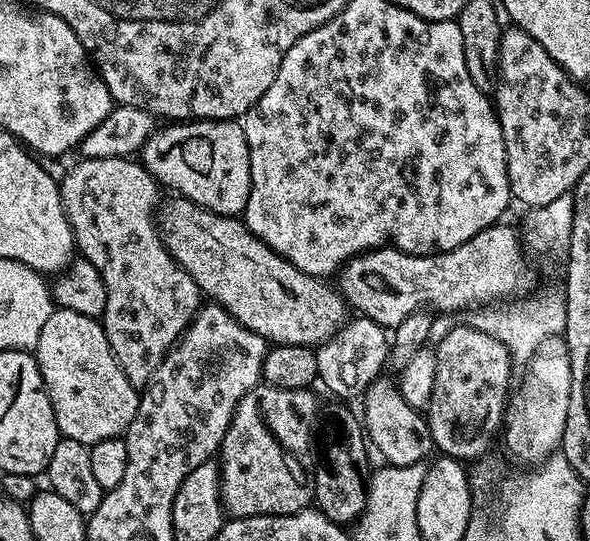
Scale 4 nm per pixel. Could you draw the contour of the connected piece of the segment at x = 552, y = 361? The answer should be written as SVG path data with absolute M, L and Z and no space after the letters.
M562 338L546 339L537 349L537 353L526 364L527 376L523 385L510 396L509 410L505 415L505 426L501 431L501 440L507 446L507 451L516 459L519 465L542 465L560 450L565 433L565 421L571 396L571 358L567 352L567 344Z

